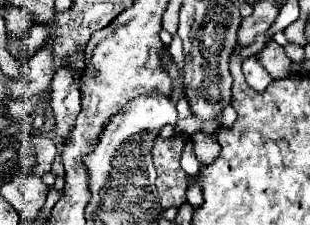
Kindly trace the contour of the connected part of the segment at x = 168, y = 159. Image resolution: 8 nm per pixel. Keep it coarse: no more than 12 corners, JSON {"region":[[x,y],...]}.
{"region":[[156,137],[158,171],[162,209],[186,201],[188,175],[180,157],[188,137]]}

